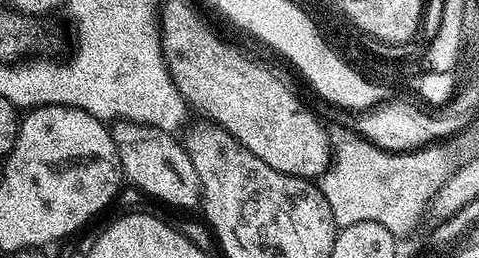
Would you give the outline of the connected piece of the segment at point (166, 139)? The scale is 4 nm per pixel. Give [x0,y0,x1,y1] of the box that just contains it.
[110,121,201,209]

